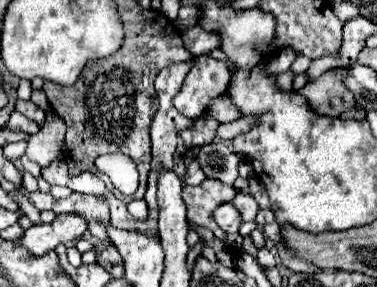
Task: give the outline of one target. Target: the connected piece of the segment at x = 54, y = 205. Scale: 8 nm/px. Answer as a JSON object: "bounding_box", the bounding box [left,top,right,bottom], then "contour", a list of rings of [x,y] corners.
{"bounding_box":[26,193,112,243],"contour":[[[26,193],[26,197],[36,205],[38,211],[50,209],[56,215],[58,213],[76,213],[88,221],[88,231],[92,237],[96,237],[102,243],[112,243],[108,237],[108,225],[110,225],[110,209],[108,201],[100,195],[84,195],[84,193],[72,193],[66,199],[54,199],[50,193]]]}

